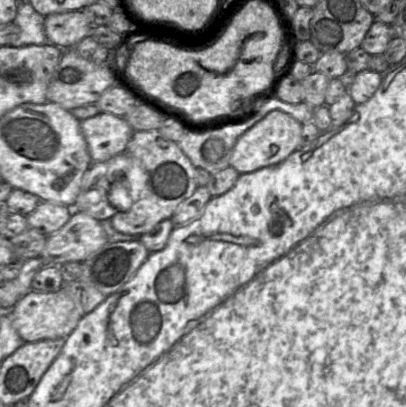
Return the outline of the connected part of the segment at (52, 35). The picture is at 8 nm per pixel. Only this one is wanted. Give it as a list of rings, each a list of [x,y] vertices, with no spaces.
[[[83,10],[45,16],[44,29],[48,42],[61,49],[74,48],[88,36],[90,21]]]

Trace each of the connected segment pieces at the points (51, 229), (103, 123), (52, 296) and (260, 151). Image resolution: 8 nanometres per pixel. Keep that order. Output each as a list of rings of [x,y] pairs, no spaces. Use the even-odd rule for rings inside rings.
[[[41,201],[27,216],[27,222],[30,228],[48,236],[62,228],[69,221],[72,213],[72,207]]]
[[[108,112],[80,121],[92,163],[99,163],[124,153],[135,132],[126,119]]]
[[[63,286],[56,292],[30,290],[10,310],[13,327],[25,343],[59,338],[66,339],[84,315],[82,309],[76,305],[63,289]]]
[[[273,110],[238,138],[233,148],[230,166],[241,175],[280,164],[300,148],[301,133],[300,122],[281,110]]]

